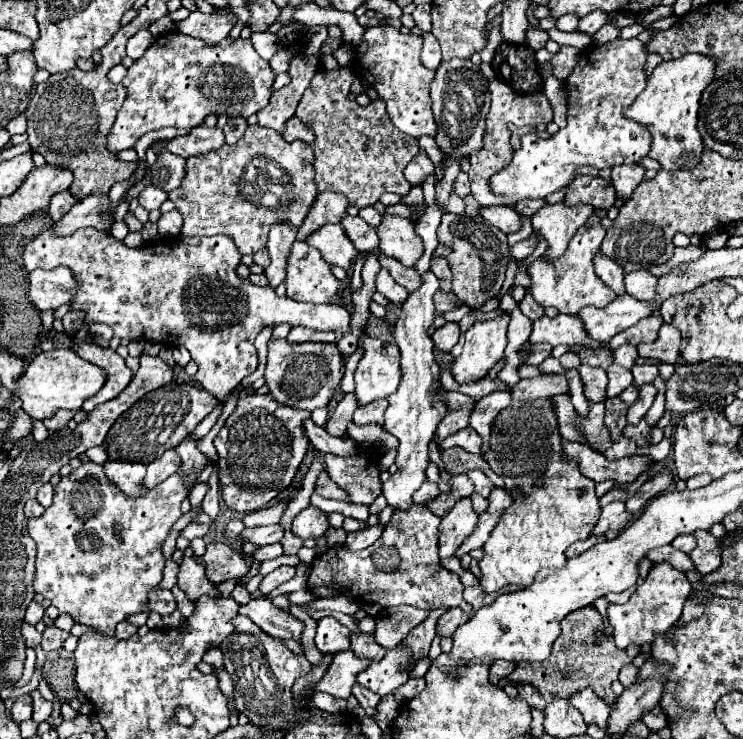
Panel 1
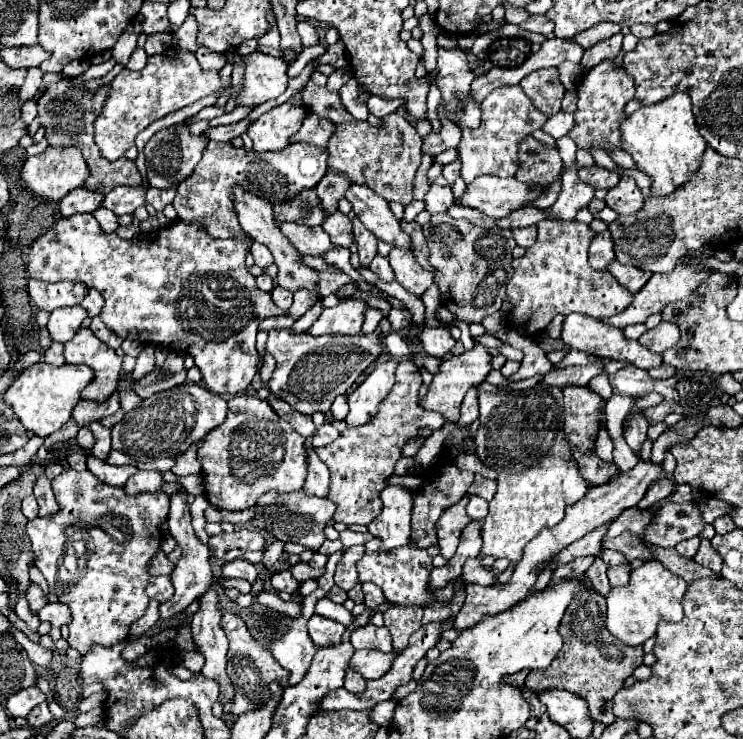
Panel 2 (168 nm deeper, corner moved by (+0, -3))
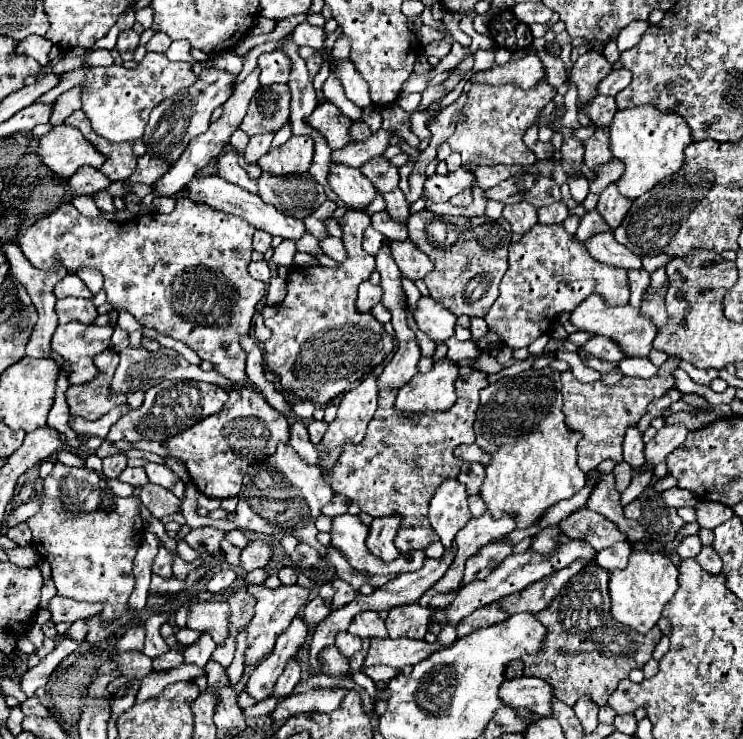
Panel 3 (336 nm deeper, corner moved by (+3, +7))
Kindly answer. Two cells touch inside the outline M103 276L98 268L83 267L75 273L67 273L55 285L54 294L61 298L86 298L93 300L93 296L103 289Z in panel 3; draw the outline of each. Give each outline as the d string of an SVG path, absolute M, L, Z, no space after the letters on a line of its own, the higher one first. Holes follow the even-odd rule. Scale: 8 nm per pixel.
M83 267L79 268L74 274L83 280L83 283L85 283L93 295L97 295L103 289L103 276L98 268Z
M67 273L64 278L55 285L54 294L58 299L61 298L86 298L93 300L93 294L87 288L83 280L74 273Z

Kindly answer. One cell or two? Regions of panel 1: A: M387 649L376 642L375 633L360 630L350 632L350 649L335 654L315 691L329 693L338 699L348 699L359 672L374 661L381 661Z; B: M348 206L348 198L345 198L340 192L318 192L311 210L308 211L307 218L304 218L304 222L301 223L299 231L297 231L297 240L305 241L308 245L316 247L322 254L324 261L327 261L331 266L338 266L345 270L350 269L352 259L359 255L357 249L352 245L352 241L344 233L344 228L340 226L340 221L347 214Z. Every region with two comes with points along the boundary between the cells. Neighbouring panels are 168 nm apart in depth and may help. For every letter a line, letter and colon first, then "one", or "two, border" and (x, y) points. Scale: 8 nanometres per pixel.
A: two, border (349, 649), (360, 658), (369, 658), (372, 662)
B: two, border (339, 224), (334, 222), (323, 224), (314, 230), (305, 239), (305, 242)

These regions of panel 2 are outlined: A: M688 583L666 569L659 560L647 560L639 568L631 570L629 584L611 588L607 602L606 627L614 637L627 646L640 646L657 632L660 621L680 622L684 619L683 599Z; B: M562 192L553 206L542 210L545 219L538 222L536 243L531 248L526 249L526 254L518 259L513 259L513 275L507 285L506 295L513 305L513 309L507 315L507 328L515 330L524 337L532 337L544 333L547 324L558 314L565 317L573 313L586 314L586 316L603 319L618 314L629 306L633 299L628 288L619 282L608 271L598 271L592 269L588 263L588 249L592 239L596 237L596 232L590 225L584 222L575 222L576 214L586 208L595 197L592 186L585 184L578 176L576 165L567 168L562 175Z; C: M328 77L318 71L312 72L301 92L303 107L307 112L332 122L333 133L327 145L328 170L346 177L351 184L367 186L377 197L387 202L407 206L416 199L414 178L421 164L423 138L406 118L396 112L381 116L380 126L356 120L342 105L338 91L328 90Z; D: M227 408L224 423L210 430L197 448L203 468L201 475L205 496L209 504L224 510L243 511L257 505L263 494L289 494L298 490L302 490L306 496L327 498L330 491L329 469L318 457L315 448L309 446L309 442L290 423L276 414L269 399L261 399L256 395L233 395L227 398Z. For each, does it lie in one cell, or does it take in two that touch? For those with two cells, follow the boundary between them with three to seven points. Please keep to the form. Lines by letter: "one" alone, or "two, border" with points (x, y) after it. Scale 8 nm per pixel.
A: one
B: two, border (546, 218), (560, 220), (573, 221)
C: one
D: two, border (308, 445), (306, 447), (307, 468), (301, 489)

